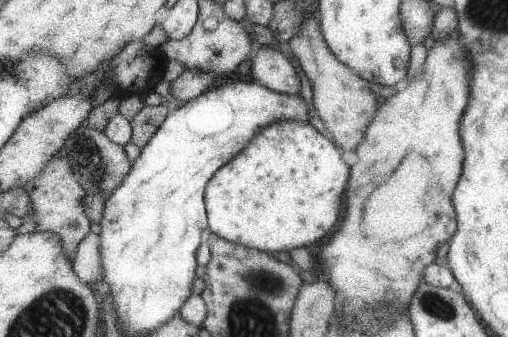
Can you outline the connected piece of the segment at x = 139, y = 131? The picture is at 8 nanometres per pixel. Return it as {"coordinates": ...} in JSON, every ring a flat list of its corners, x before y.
{"coordinates":[[165,103,155,107,142,107,142,109,134,115,132,121,129,122,133,130,131,143,142,150,154,136,154,133,158,131,162,121,164,121,167,116,168,109]]}

